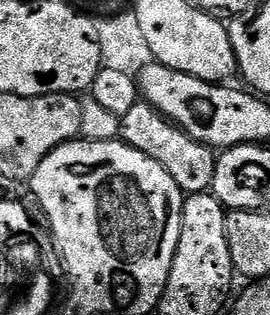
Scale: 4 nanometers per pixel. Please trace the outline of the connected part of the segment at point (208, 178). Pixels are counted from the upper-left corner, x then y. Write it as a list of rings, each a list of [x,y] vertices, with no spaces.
[[[138,102],[134,109],[130,109],[130,113],[120,116],[119,138],[126,145],[138,149],[138,153],[146,153],[150,161],[158,161],[158,165],[162,165],[162,169],[166,169],[166,173],[174,177],[178,189],[185,196],[202,195],[211,188],[217,152],[194,141],[181,127],[175,127],[170,120],[159,115],[149,103]]]

